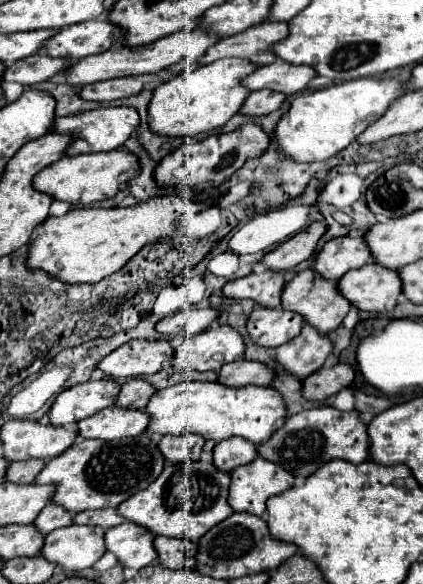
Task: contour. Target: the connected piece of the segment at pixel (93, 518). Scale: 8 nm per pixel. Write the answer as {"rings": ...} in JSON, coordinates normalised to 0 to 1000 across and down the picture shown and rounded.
{"rings":[[[236,872],[236,875],[199,875],[199,878],[175,882],[175,896],[180,899],[232,899],[232,902],[255,906],[293,892],[274,882],[274,872]]]}

